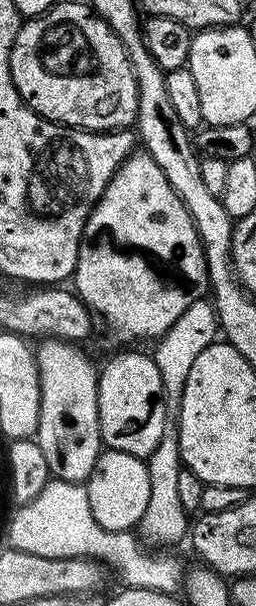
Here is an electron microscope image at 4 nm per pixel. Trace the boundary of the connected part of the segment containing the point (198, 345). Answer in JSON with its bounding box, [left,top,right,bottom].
[138,300,218,544]

